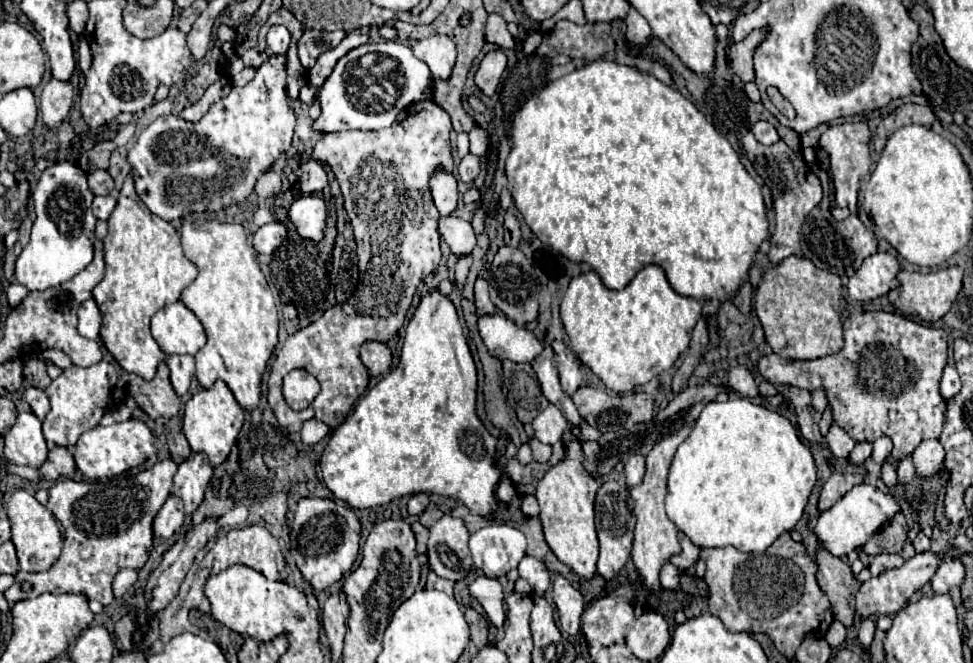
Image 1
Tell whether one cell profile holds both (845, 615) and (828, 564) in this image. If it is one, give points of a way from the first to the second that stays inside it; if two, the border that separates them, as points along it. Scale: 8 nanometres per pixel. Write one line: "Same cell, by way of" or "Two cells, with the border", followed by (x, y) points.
Same cell, by way of (835, 572)

